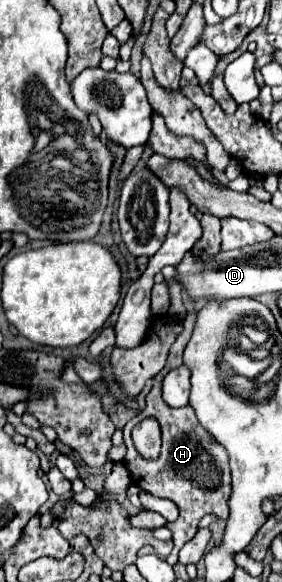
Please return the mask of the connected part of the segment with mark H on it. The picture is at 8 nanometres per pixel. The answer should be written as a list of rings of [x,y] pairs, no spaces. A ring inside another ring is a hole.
[[[158,374],[154,378],[154,388],[146,398],[144,410],[124,426],[124,444],[126,444],[124,464],[130,470],[134,484],[138,484],[142,490],[150,492],[152,496],[172,500],[180,510],[178,520],[170,522],[166,526],[172,530],[174,550],[164,560],[170,566],[174,566],[178,562],[178,550],[188,540],[194,538],[196,526],[202,520],[202,516],[214,514],[216,518],[226,520],[226,502],[230,498],[230,466],[228,466],[226,448],[216,444],[216,442],[210,442],[214,438],[200,426],[192,406],[184,406],[184,408],[174,410],[174,408],[168,408],[168,404],[164,404],[162,392],[160,392],[162,380],[164,380],[162,374]],[[144,418],[156,418],[160,424],[160,430],[162,430],[162,452],[156,458],[156,462],[146,462],[144,458],[140,458],[136,454],[136,448],[134,448],[132,438],[130,438],[132,428],[138,422],[142,422]]]

